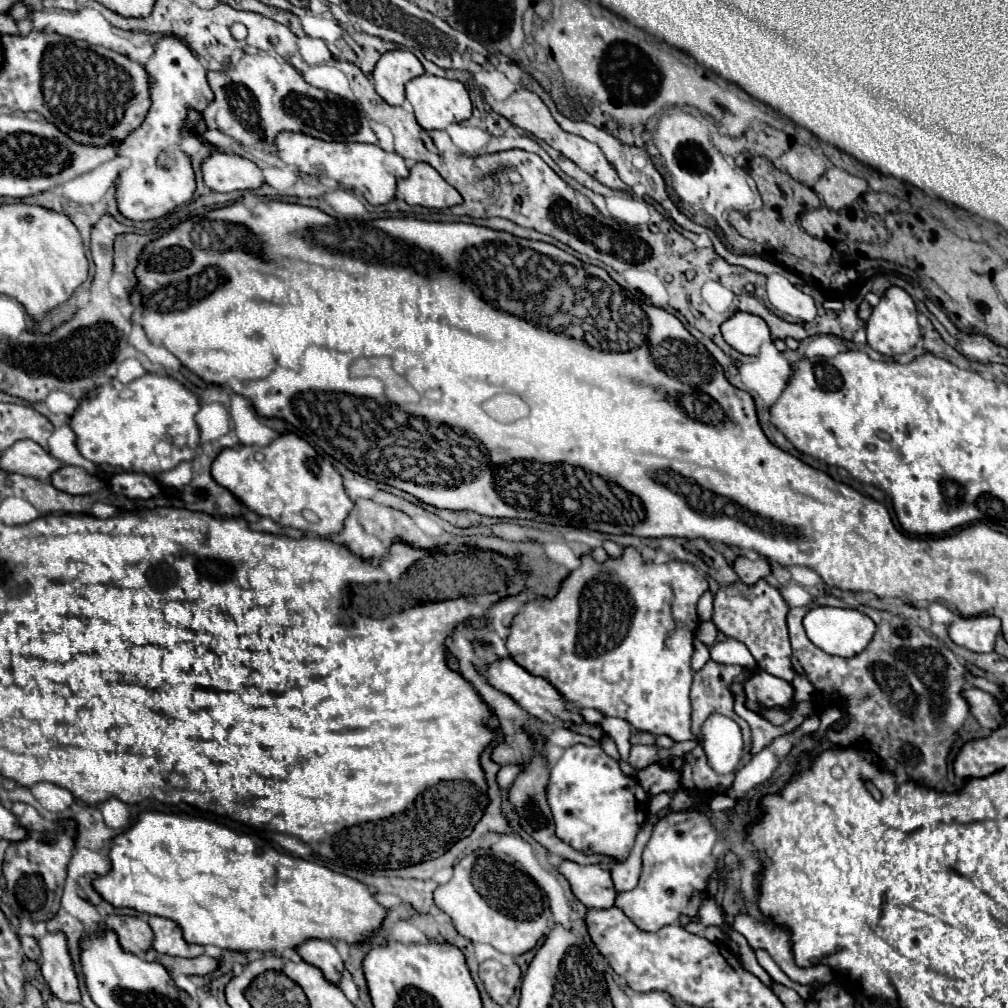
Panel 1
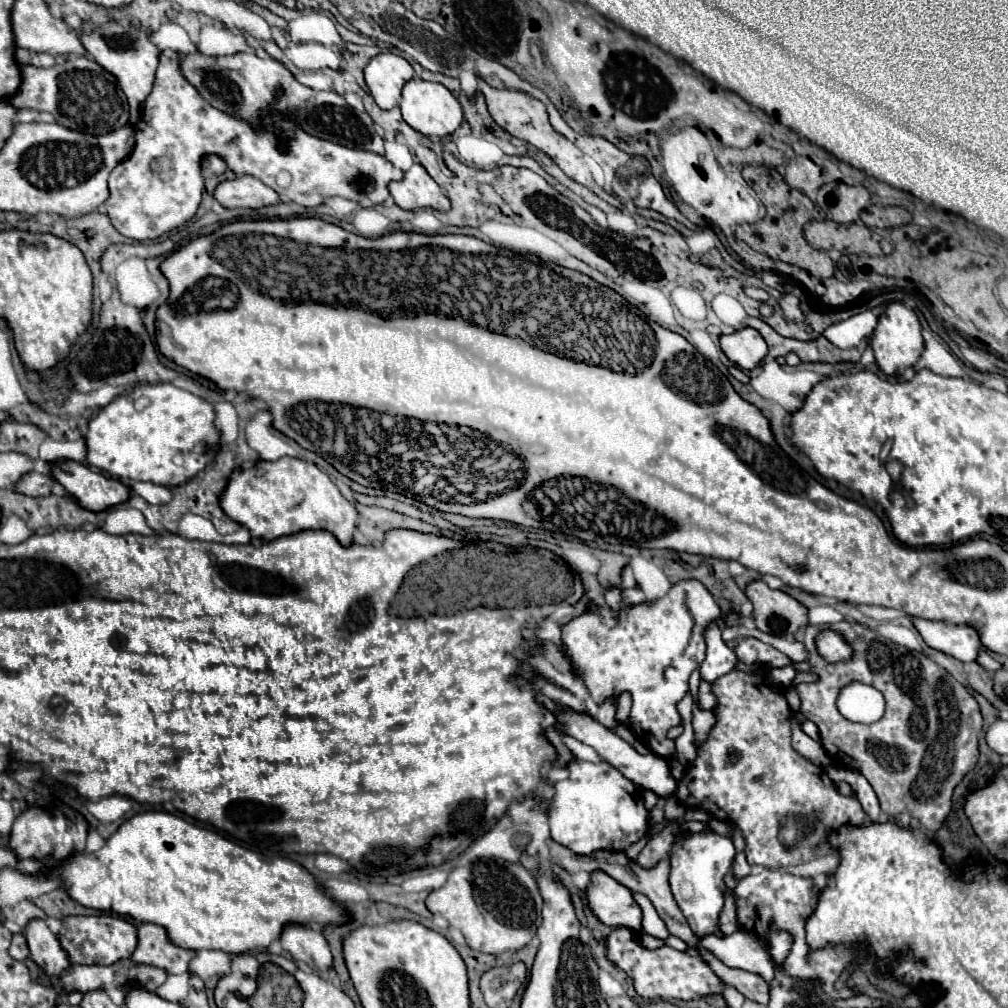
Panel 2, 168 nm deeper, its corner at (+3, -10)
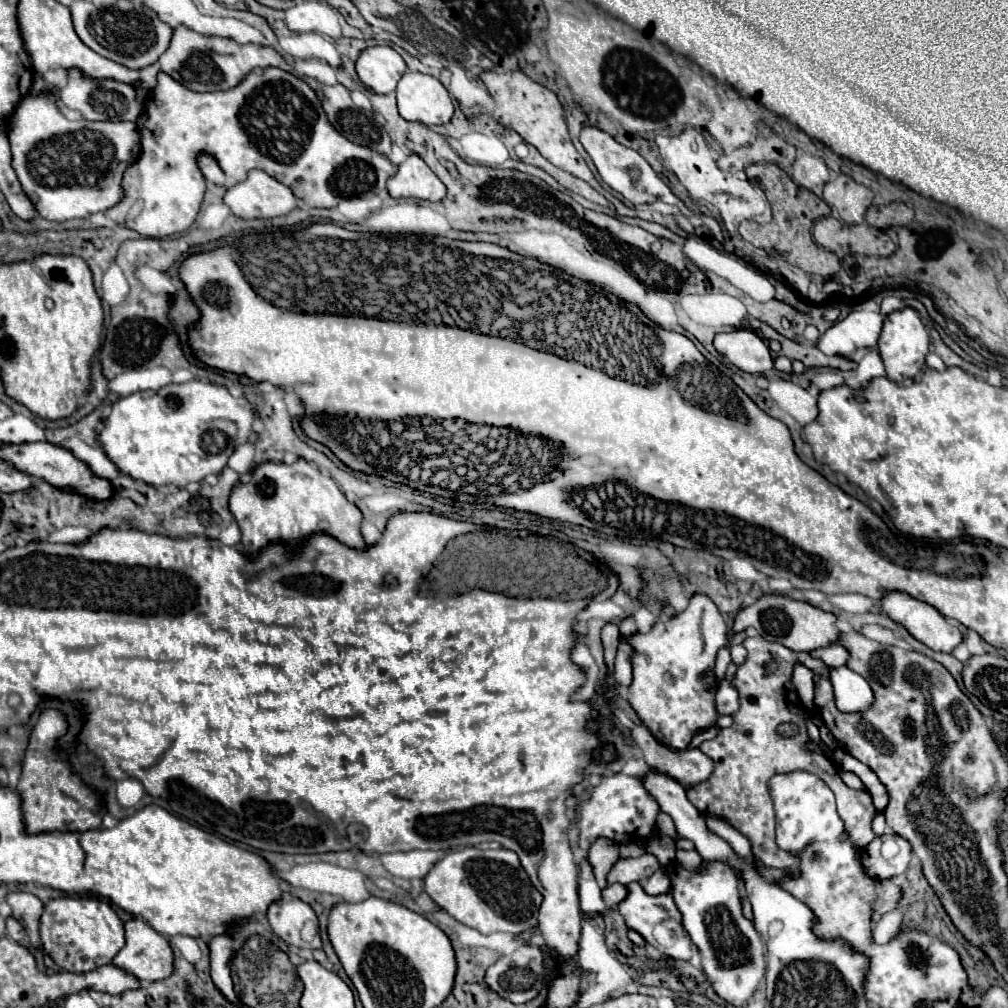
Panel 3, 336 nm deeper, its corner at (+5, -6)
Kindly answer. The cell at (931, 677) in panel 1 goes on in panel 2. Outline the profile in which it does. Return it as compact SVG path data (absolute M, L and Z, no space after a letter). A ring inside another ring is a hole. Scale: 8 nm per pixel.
M841 620L837 624L825 624L825 626L807 626L803 640L805 650L809 658L805 662L793 662L793 668L797 672L813 672L817 674L817 682L807 682L797 686L797 694L801 698L801 708L799 712L817 724L819 734L821 734L821 746L825 748L827 754L831 754L831 760L837 762L843 768L851 768L861 772L867 782L873 786L885 820L897 818L905 808L909 814L919 820L919 824L927 832L937 832L943 820L951 812L951 794L953 788L961 782L961 778L973 770L977 762L977 740L979 732L983 728L983 718L979 712L979 704L973 698L973 694L967 690L965 684L955 680L945 668L935 664L931 658L927 658L921 652L907 650L905 646L899 646L891 642L889 638L883 638L869 630L867 626L855 622L855 620ZM823 628L831 628L841 632L847 642L853 646L855 654L849 662L837 662L829 664L825 662L817 650L815 650L815 634ZM849 682L863 682L873 688L877 688L887 702L885 716L879 722L873 724L859 724L859 722L849 722L847 718L841 716L837 710L837 694L841 692L841 686L847 686Z

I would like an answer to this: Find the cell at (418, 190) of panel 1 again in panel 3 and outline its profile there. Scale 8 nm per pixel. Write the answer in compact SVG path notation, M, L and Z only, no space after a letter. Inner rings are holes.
M411 154L387 182L387 190L393 198L421 198L439 202L445 198L445 184L433 174L433 170L417 156Z

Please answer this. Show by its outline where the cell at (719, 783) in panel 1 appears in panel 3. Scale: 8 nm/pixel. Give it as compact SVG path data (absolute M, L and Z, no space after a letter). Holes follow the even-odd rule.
M763 636L747 638L743 646L747 648L747 660L739 666L735 676L735 688L739 690L741 708L733 714L735 720L731 728L723 728L713 740L707 740L699 746L707 756L713 758L715 770L709 780L687 790L689 802L703 816L719 816L735 826L741 834L745 834L753 844L753 856L767 868L789 870L795 868L799 860L795 858L795 854L781 850L775 842L775 812L767 782L777 772L815 772L833 790L837 798L837 810L841 820L845 822L849 838L857 846L865 848L875 838L871 830L871 822L875 818L871 796L865 790L851 790L849 786L845 786L839 778L839 768L833 764L831 758L805 748L805 744L809 742L805 714L791 680L795 664L807 666L821 678L829 678L829 668L819 658L813 658L809 652L789 650L779 642L767 642ZM781 722L795 722L799 726L799 734L793 738L779 736L777 726Z

